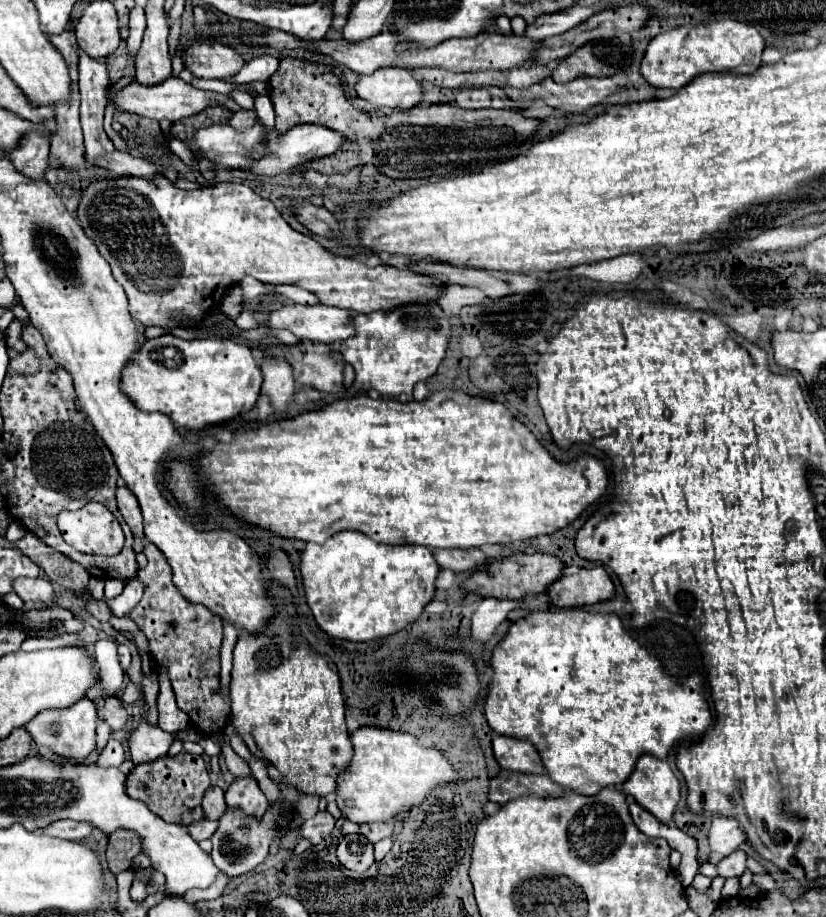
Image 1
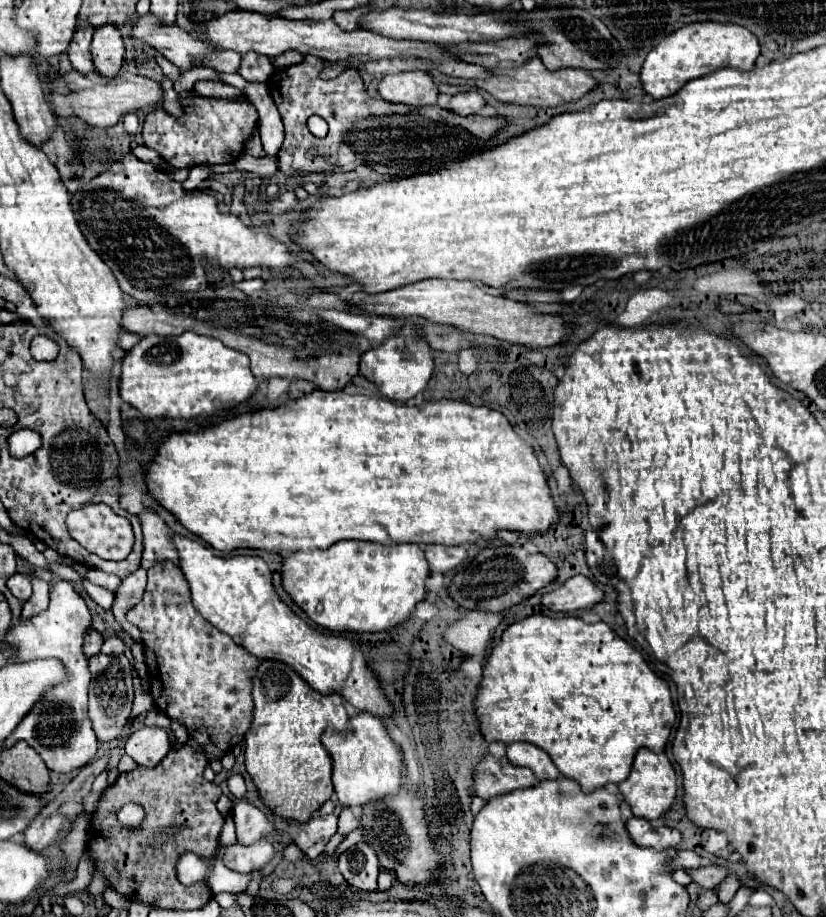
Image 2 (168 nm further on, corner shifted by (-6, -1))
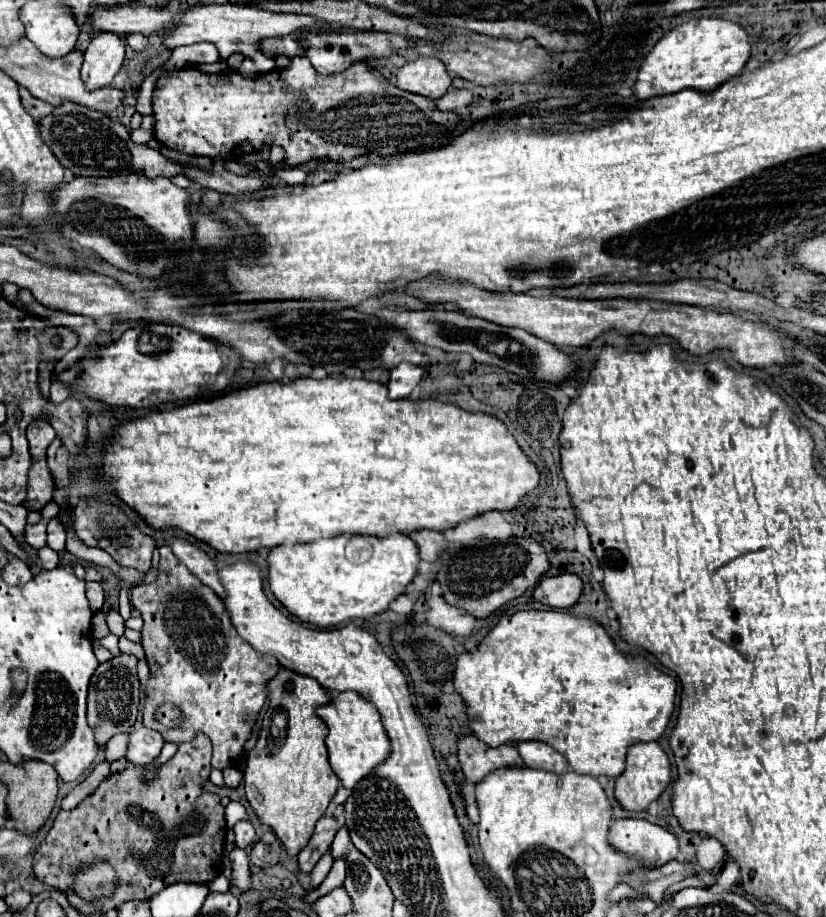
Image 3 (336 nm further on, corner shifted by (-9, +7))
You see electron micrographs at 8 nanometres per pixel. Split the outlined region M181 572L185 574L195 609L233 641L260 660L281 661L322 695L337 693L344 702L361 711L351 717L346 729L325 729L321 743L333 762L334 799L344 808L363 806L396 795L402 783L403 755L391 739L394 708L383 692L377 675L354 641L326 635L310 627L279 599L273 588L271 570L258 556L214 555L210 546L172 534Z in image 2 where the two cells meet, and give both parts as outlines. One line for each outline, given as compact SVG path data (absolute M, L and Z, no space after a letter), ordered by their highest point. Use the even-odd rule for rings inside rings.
M172 534L181 572L185 574L195 609L233 641L260 660L281 661L322 695L337 693L344 702L361 712L381 719L388 731L394 724L394 708L383 692L377 675L354 641L339 635L326 635L310 627L279 599L273 588L271 570L258 556L214 555L210 546Z
M367 712L351 717L343 731L325 729L321 743L333 762L334 799L344 808L363 806L400 792L402 770L406 765L403 765L403 755L389 734L391 731L385 728L381 719Z

